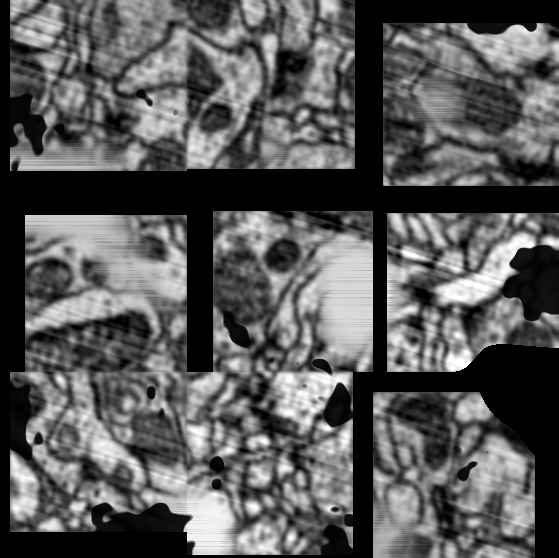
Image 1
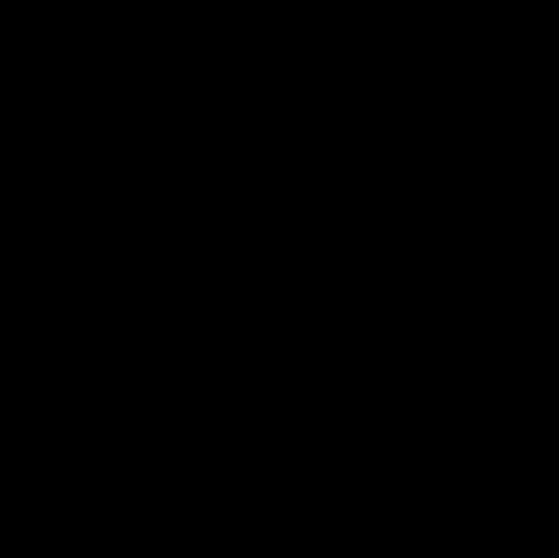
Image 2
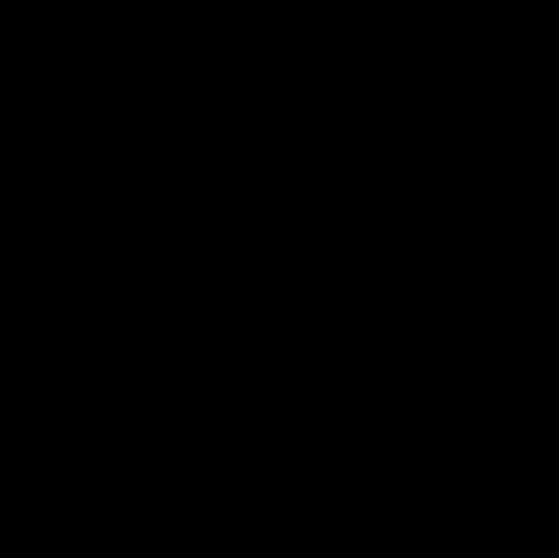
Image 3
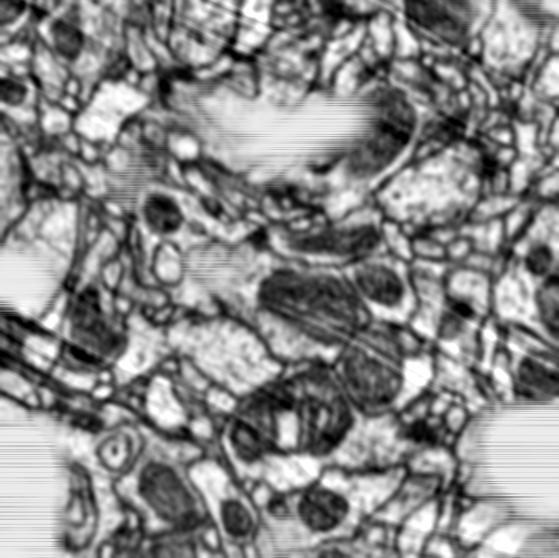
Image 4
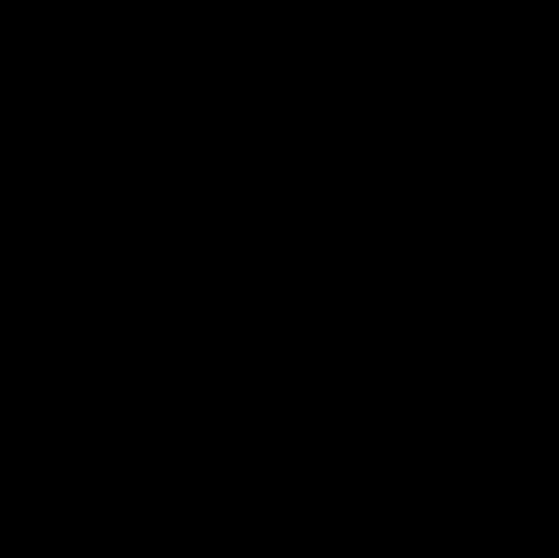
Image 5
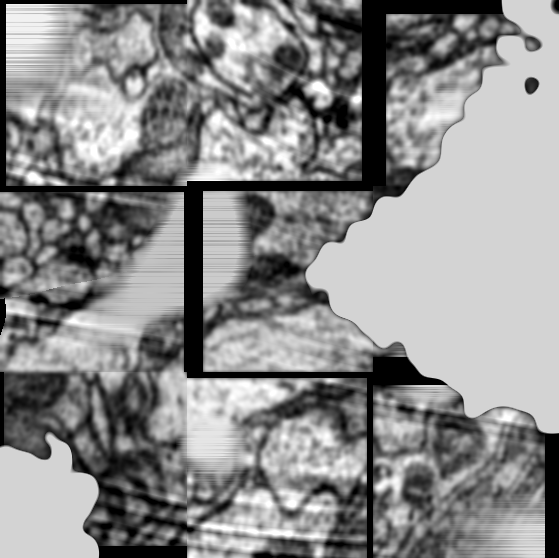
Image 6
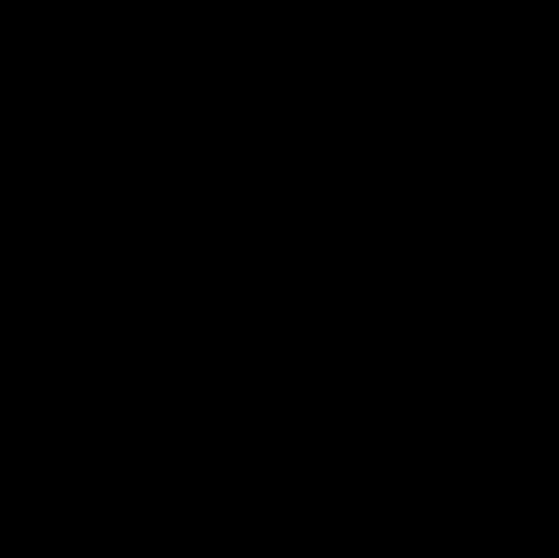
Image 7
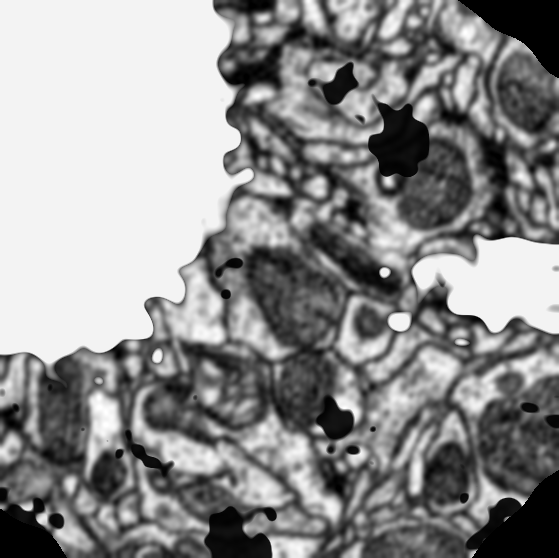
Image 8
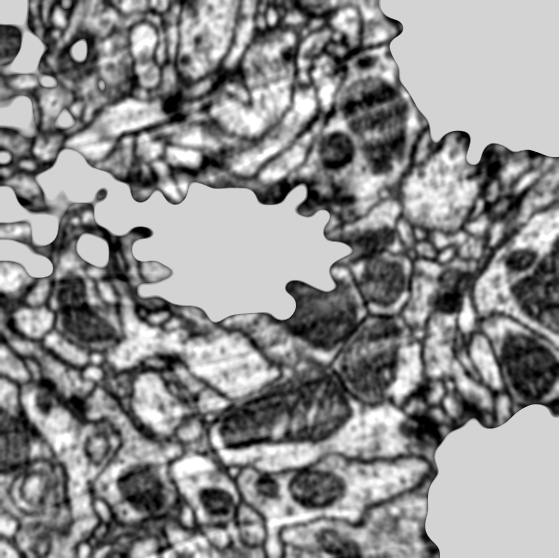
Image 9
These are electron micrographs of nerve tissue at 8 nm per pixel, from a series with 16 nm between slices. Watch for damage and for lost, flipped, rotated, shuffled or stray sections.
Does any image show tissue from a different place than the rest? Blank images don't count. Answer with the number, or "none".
6

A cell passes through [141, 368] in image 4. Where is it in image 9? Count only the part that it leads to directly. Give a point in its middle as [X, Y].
[222, 359]

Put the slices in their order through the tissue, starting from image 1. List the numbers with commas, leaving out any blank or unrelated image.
1, 9, 4, 8

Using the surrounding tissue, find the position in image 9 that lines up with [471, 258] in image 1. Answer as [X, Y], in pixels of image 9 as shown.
[128, 146]

